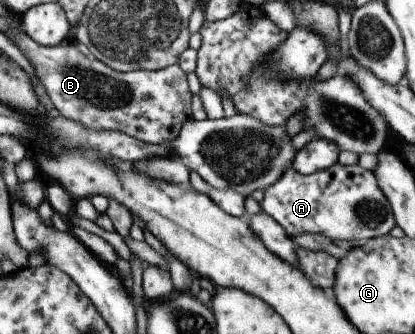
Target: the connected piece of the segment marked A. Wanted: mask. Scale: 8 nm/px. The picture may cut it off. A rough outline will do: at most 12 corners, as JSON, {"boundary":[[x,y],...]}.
{"boundary":[[293,167],[260,202],[290,236],[362,243],[395,226],[370,170]]}

